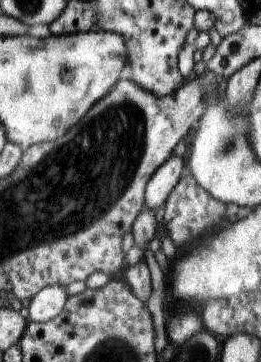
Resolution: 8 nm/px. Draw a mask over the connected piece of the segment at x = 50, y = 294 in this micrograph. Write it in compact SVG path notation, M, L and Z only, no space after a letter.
M46 286L40 290L29 305L29 317L32 322L53 320L64 307L69 295L62 286Z

